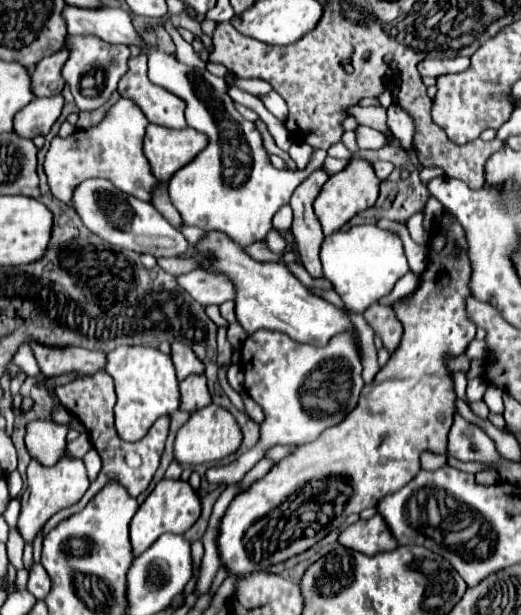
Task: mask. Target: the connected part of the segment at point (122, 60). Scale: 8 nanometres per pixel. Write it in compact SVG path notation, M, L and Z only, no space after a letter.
M66 35L64 49L68 49L68 59L62 67L62 77L70 85L74 101L80 109L96 109L108 101L110 93L116 89L120 77L128 71L130 49L128 45L112 45L92 35Z

